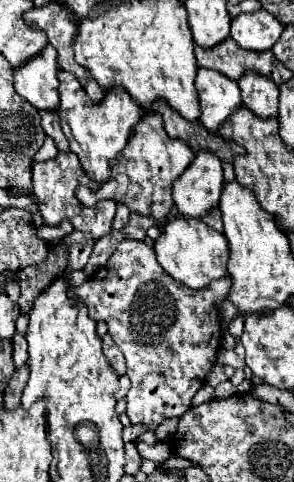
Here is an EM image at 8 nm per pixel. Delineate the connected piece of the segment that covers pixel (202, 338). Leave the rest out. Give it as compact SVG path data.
M141 240L119 242L117 250L109 256L105 266L101 266L81 286L69 288L69 298L81 300L95 322L103 320L107 324L109 336L125 356L127 376L131 380L131 390L127 392L125 400L127 400L127 416L133 424L145 422L155 430L159 422L163 422L165 418L181 416L191 408L191 398L205 384L205 376L209 374L217 358L221 342L221 324L215 302L219 298L227 298L229 290L231 290L229 276L215 280L209 288L203 290L185 288L185 284L173 280L159 266L153 248L149 248Z

